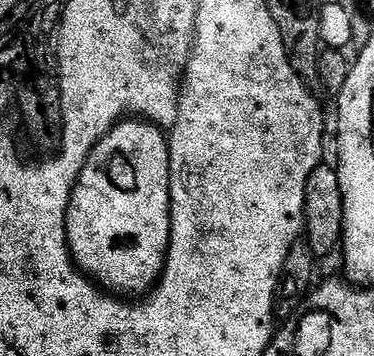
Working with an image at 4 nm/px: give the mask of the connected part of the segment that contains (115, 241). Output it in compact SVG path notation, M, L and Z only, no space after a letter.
M124 118L99 139L75 184L67 207L67 244L71 247L71 256L80 272L104 289L119 294L146 293L159 283L167 267L170 243L171 145L168 133L146 118Z

